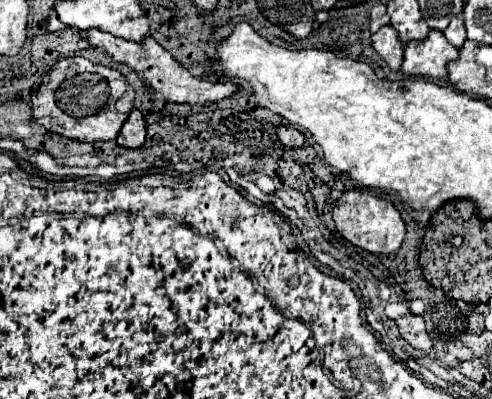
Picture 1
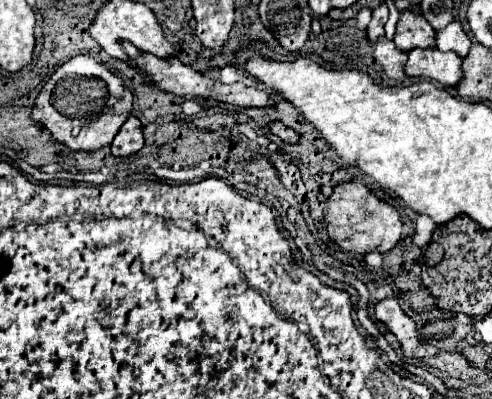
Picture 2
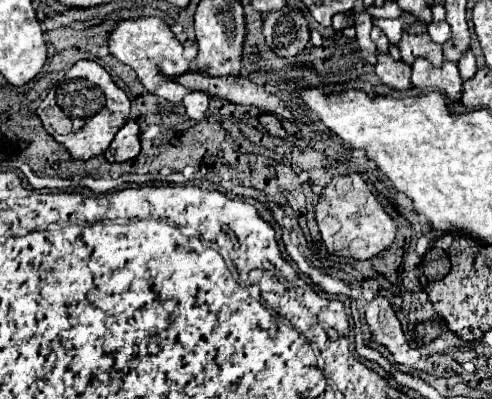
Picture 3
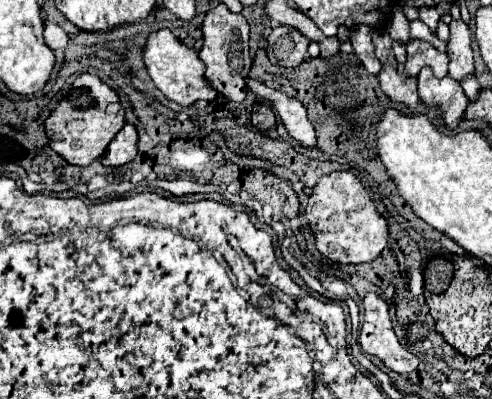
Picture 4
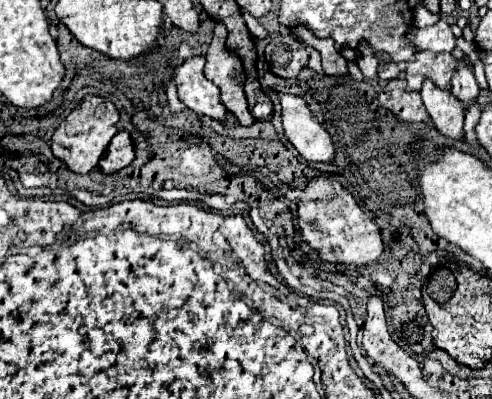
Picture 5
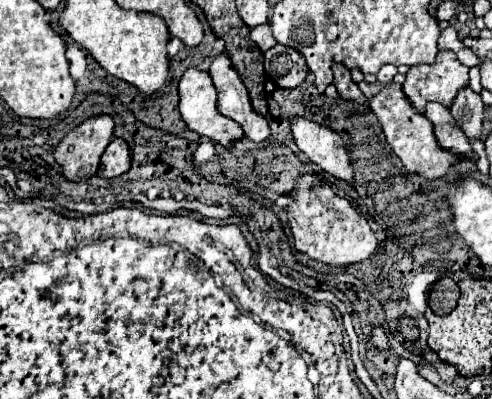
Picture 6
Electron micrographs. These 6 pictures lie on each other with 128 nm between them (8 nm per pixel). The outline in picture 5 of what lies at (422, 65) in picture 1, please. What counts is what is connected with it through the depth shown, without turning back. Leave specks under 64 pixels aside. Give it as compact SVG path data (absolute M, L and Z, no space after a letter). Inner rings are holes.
M426 80L420 90L422 102L430 114L430 120L434 122L440 134L452 140L462 138L464 136L464 130L462 130L464 108L460 108L460 100L456 100L456 96L452 96L450 90L436 88L430 82L432 80Z

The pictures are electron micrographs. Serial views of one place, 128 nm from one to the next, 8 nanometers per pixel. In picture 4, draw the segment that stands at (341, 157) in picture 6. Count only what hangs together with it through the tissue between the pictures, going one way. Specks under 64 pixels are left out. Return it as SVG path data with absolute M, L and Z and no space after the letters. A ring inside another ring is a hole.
M248 78L246 80L248 90L264 104L268 104L276 114L280 114L288 134L292 134L294 140L298 140L304 146L316 146L316 132L306 116L306 108L292 96L286 96L284 92L272 90L266 84Z

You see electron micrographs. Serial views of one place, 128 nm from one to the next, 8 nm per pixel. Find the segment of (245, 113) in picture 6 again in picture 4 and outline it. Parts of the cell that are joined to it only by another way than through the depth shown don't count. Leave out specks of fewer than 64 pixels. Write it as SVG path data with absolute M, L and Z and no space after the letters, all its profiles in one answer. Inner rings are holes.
M216 4L214 8L210 8L202 22L204 46L198 52L198 56L206 66L206 80L210 80L210 84L216 86L222 96L234 102L242 102L248 92L244 82L252 64L252 58L248 54L248 32L250 28L246 18L242 14L230 12L224 4Z

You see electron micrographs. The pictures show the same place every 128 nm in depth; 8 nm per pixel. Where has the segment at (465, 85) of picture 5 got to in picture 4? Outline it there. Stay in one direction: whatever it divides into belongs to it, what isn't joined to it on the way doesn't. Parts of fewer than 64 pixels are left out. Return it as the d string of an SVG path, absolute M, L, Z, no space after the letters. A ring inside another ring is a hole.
M464 20L450 22L450 40L448 40L446 54L450 56L450 72L448 74L454 80L462 80L466 74L474 72L470 26Z

